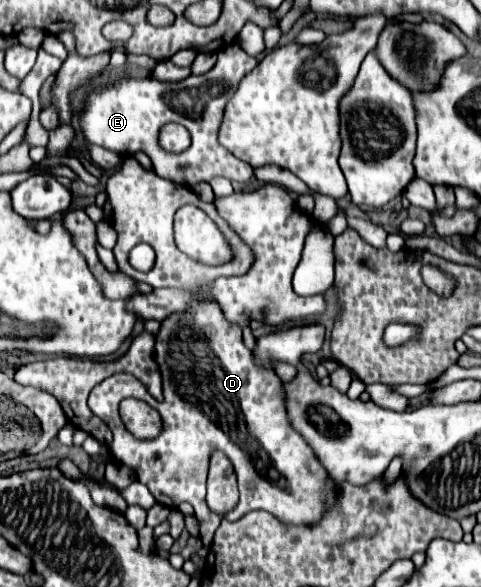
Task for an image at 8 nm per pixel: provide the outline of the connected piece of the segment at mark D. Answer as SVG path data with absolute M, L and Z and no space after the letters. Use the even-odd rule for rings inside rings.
M194 300L184 314L172 314L168 320L160 322L160 330L156 332L154 344L154 360L162 374L162 390L164 402L154 400L144 384L136 380L136 376L120 372L112 374L110 378L102 380L94 386L88 398L88 406L114 434L114 442L110 446L110 454L130 466L136 472L136 478L150 488L156 502L168 508L176 508L182 502L190 502L194 506L194 514L200 518L200 538L208 548L212 544L212 536L222 522L222 516L214 514L206 504L206 472L212 450L220 450L230 458L238 476L240 488L240 502L238 508L226 518L230 522L242 518L252 510L268 510L278 516L286 524L316 524L322 514L326 512L328 504L334 500L330 494L328 472L316 460L312 448L302 440L300 434L292 428L286 418L284 410L284 392L280 388L280 378L272 370L256 368L252 362L252 352L244 346L242 328L224 320L224 312L214 300ZM122 398L138 398L148 402L152 408L160 412L162 418L162 432L154 440L138 440L132 436L119 415L119 406Z

